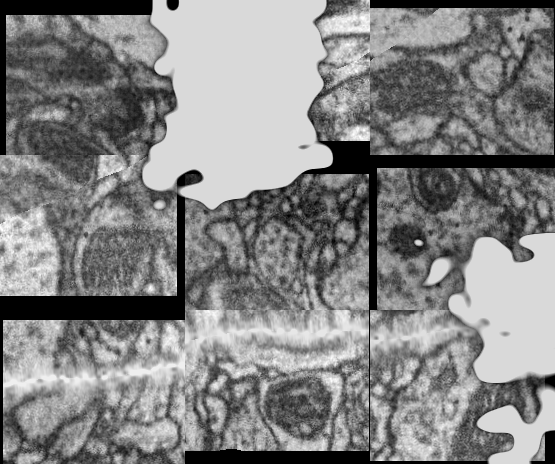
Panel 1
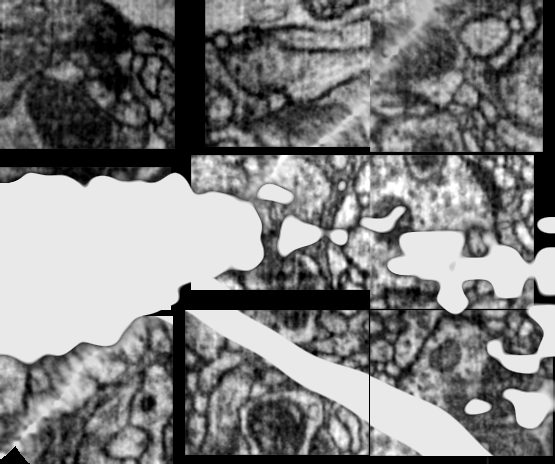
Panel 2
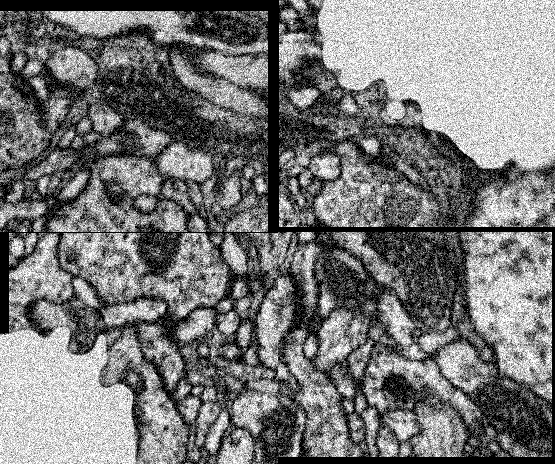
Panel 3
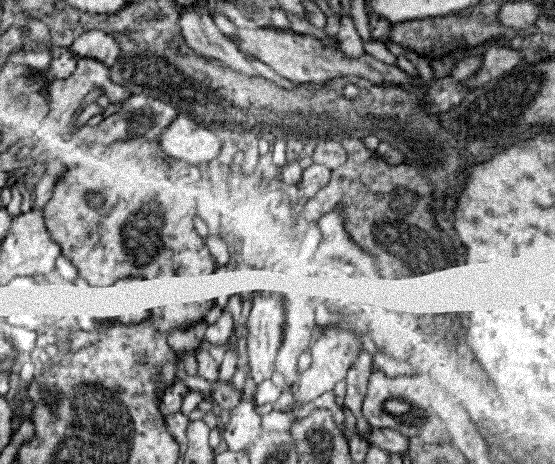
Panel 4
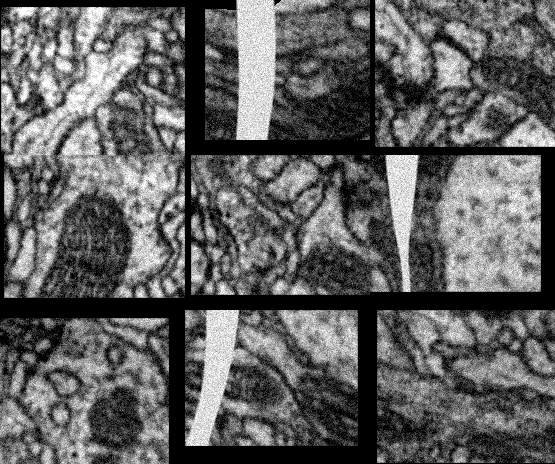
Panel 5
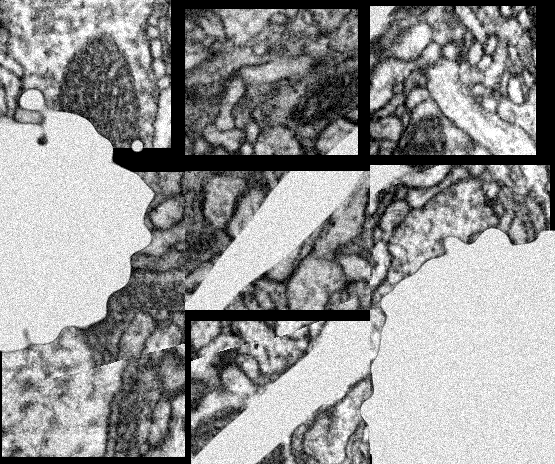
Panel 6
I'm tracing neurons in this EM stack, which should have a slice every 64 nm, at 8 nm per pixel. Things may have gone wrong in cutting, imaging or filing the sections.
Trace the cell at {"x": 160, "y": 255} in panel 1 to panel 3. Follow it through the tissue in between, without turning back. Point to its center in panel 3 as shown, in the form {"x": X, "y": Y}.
{"x": 343, "y": 331}

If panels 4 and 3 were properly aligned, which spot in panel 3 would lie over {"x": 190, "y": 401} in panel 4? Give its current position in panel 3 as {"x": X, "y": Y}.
{"x": 202, "y": 378}

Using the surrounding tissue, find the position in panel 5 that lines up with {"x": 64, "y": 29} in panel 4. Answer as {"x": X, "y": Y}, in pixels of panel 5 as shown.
{"x": 418, "y": 21}

